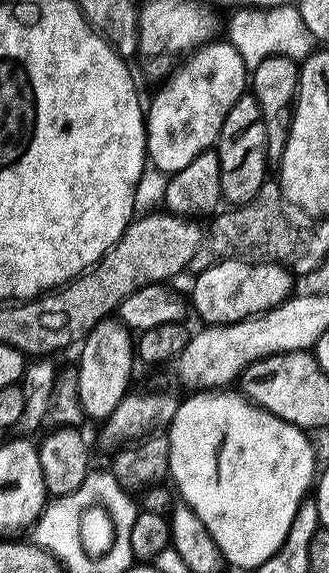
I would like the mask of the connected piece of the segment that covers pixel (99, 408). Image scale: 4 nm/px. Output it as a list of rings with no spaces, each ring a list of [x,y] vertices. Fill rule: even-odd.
[[[116,320],[101,322],[86,335],[81,350],[82,355],[78,358],[76,369],[82,413],[87,419],[105,420],[131,389],[130,369],[136,366],[136,350],[132,345],[131,331]]]

